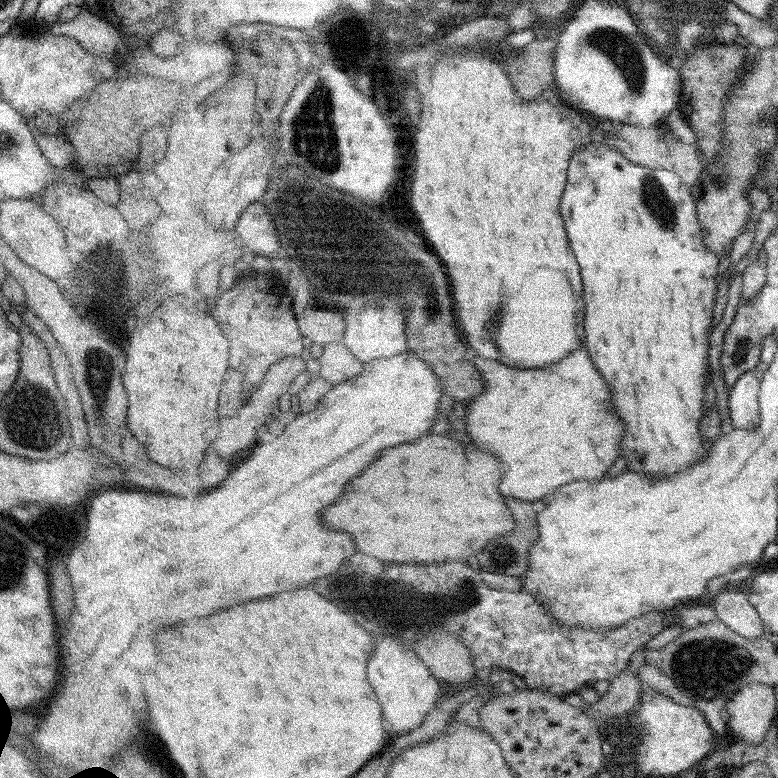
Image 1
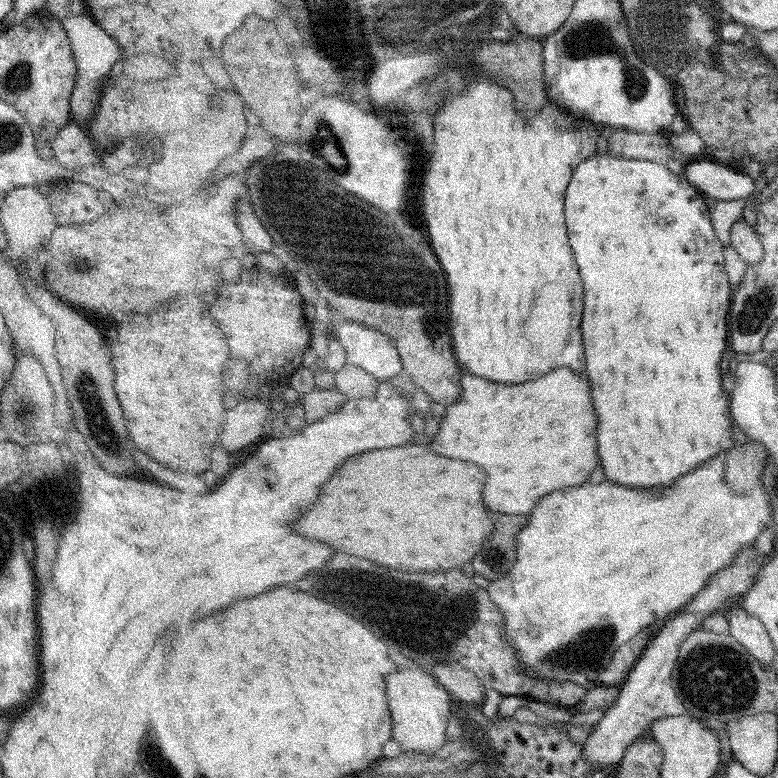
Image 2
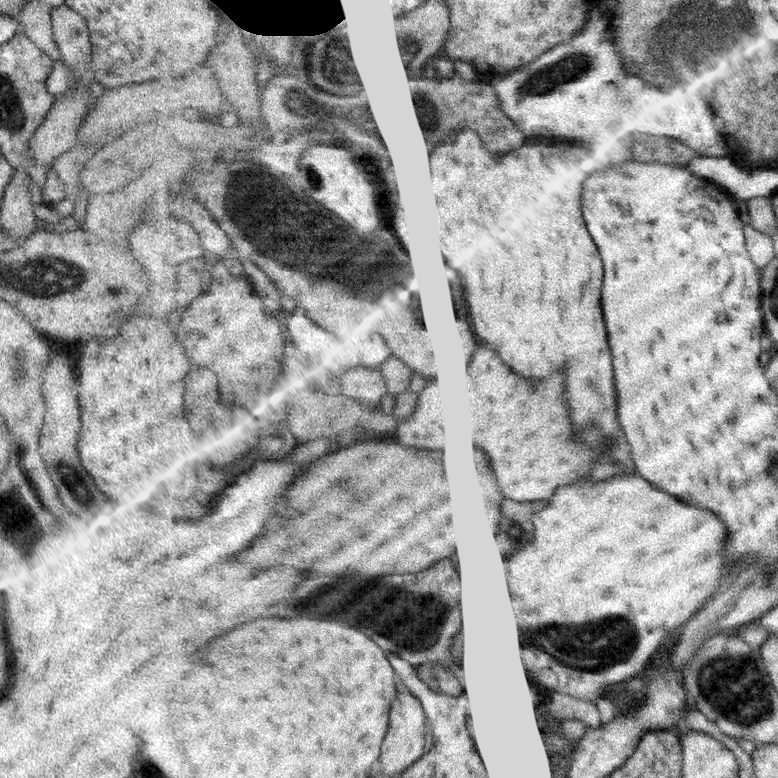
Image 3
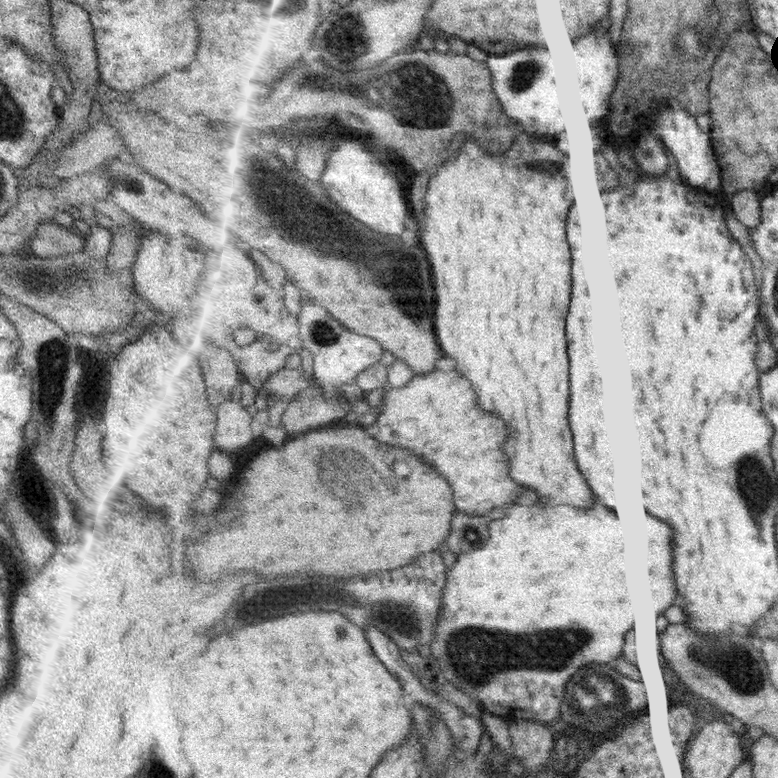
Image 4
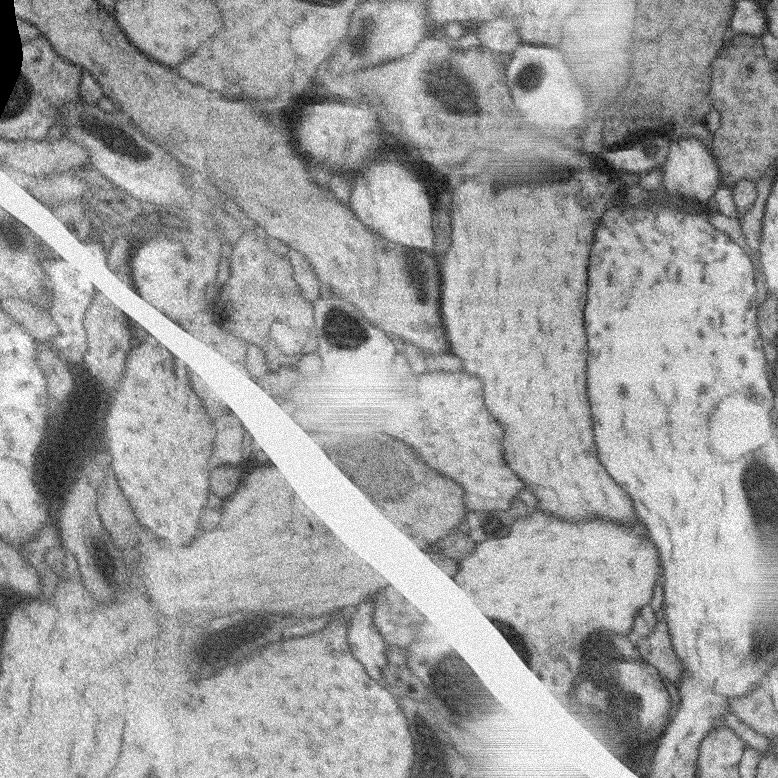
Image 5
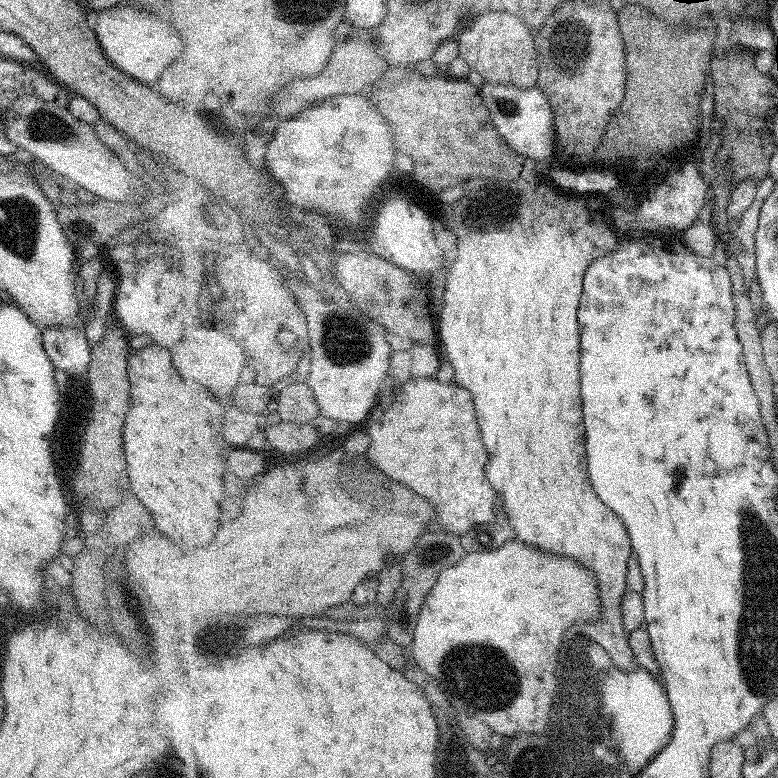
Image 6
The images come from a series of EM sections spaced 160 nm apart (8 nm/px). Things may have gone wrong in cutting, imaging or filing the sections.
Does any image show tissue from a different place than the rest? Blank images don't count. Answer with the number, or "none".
none

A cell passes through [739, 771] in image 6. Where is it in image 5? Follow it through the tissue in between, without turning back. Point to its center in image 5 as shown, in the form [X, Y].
[719, 762]

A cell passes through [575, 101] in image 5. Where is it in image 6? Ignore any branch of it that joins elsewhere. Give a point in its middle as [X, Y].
[525, 117]

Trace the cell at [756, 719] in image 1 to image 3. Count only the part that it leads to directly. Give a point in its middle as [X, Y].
[776, 766]

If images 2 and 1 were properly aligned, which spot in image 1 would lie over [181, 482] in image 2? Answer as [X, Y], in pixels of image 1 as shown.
[182, 492]

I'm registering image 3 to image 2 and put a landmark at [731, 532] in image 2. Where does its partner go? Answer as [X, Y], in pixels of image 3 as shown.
[767, 530]

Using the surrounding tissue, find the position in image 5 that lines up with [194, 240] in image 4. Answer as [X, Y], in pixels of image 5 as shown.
[215, 221]

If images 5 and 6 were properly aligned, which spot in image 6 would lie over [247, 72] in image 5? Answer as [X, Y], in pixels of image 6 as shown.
[230, 91]

